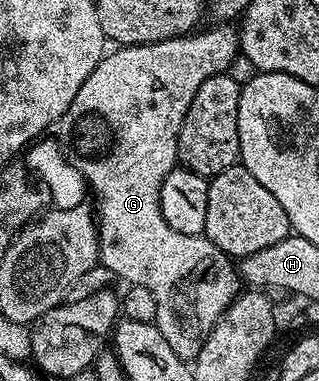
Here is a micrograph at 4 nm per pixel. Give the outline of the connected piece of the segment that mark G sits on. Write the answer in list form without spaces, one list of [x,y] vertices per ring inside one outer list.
[[[218,23],[213,27],[215,29],[203,28],[201,31],[195,31],[184,37],[169,37],[167,41],[153,41],[150,45],[128,45],[115,48],[113,50],[115,53],[107,52],[103,56],[102,62],[92,71],[92,75],[88,75],[88,79],[84,79],[84,87],[80,87],[80,91],[76,91],[76,99],[72,99],[72,107],[68,107],[68,111],[64,111],[64,115],[58,120],[56,126],[56,132],[58,132],[56,137],[67,160],[79,169],[92,197],[98,200],[96,220],[98,222],[99,262],[104,267],[108,267],[108,271],[112,271],[115,278],[122,280],[123,277],[130,285],[148,287],[148,291],[152,291],[152,296],[156,299],[154,324],[158,326],[160,335],[164,335],[164,339],[168,339],[168,347],[172,347],[172,351],[176,351],[179,359],[187,363],[193,362],[194,358],[200,355],[200,347],[204,347],[204,339],[208,339],[212,327],[216,327],[216,323],[222,317],[222,312],[234,302],[240,292],[240,274],[231,257],[224,251],[220,251],[220,247],[216,247],[204,235],[193,237],[192,235],[180,235],[180,231],[172,231],[172,227],[168,227],[168,223],[164,223],[164,215],[160,211],[160,187],[164,183],[168,171],[172,171],[179,164],[178,132],[184,123],[184,115],[188,115],[188,111],[192,107],[192,99],[196,99],[196,91],[200,91],[200,83],[204,83],[204,79],[208,79],[212,75],[227,72],[235,57],[240,53],[238,29],[233,24]]]

